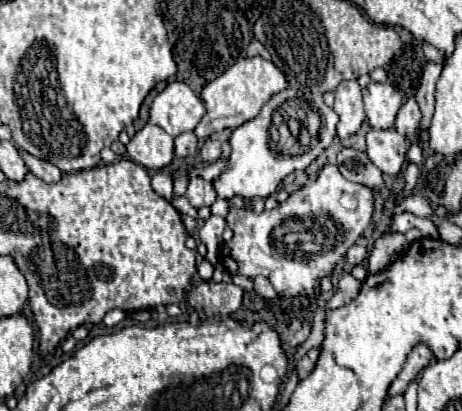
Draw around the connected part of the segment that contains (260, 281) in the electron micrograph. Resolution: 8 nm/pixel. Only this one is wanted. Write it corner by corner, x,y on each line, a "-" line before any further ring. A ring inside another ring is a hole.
256,275
256,277
254,277
254,289
256,289
258,295
262,295
262,297
266,297
266,299
274,299
274,297
276,297
274,287
270,285
270,281
268,281
264,275

